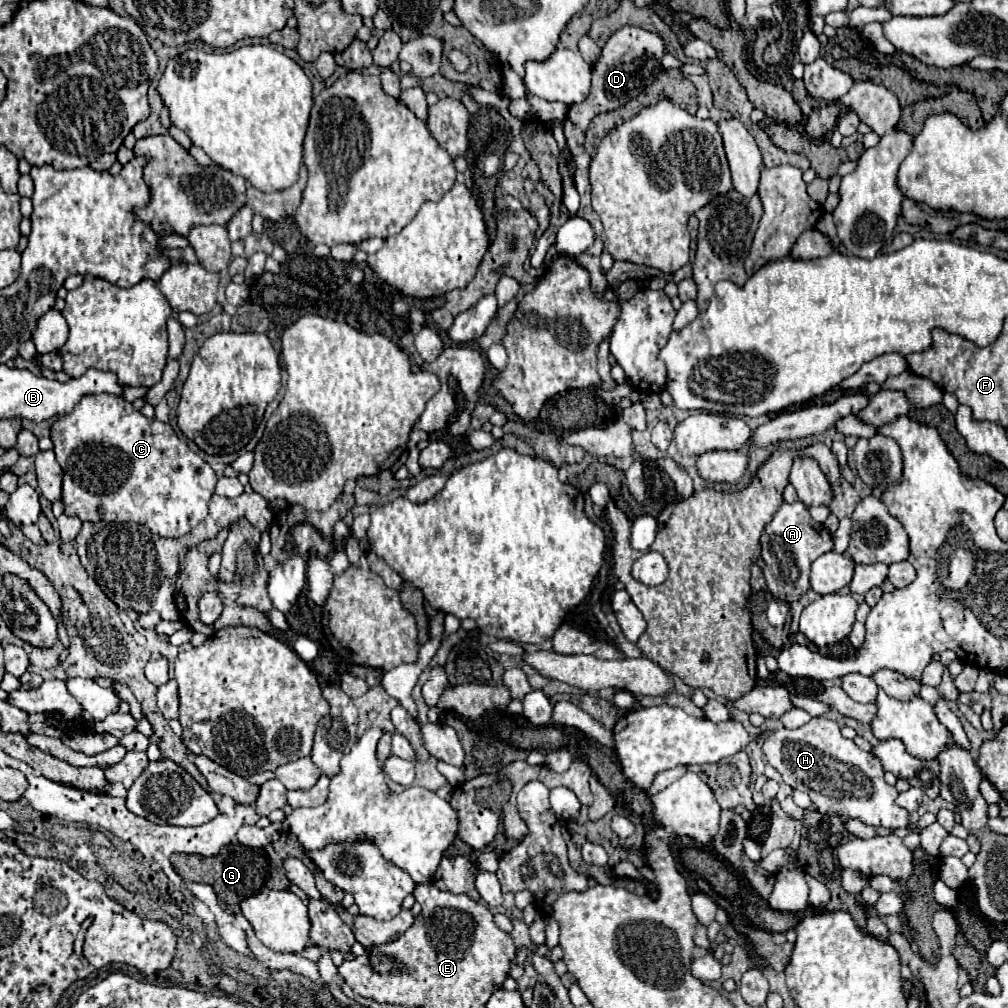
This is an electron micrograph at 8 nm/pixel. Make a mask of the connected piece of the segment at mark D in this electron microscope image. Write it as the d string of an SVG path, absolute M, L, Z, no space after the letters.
M624 26L620 28L618 32L614 32L606 46L602 48L602 54L598 58L598 62L594 64L594 74L592 74L592 88L590 88L590 94L586 96L584 102L580 104L574 104L568 108L568 114L566 114L566 120L562 122L564 126L564 136L566 136L566 142L568 142L568 148L570 152L574 154L574 162L576 162L576 190L582 198L582 204L580 204L580 216L584 216L592 228L596 230L596 242L586 250L582 252L576 262L586 268L590 272L590 286L592 286L592 292L600 298L604 294L604 290L608 288L606 284L606 276L602 274L602 268L600 268L600 254L602 254L602 246L604 246L604 228L602 228L602 222L598 218L598 214L592 210L592 204L590 204L590 182L588 182L588 170L590 170L590 156L588 152L584 150L584 132L590 124L590 120L602 112L610 112L614 108L620 108L624 106L626 102L630 102L632 98L636 98L640 92L644 92L652 82L654 78L658 76L660 72L660 62L662 62L662 56L664 56L664 42L658 34L654 32L648 32L644 28L638 28L638 26Z

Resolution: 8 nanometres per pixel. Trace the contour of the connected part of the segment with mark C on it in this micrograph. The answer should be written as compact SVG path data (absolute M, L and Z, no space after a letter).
M84 396L76 408L52 424L56 458L64 470L62 502L64 514L82 522L138 522L162 538L180 538L206 518L208 502L218 482L214 470L186 444L178 440L172 426L148 420L120 396Z

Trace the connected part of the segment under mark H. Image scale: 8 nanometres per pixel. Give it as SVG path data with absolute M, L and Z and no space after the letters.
M812 718L806 726L802 726L798 730L788 730L788 728L776 730L764 740L762 748L764 748L766 756L768 756L768 762L782 774L784 782L788 786L792 786L794 790L808 792L808 796L816 804L818 812L824 812L828 816L840 816L842 820L858 818L864 824L870 824L870 826L876 826L876 828L882 826L882 828L896 830L896 828L914 826L914 822L910 822L910 812L900 808L900 806L896 806L894 800L898 796L898 790L884 782L884 770L882 770L880 760L876 760L874 754L860 750L854 744L854 740L842 738L840 728L838 728L838 724L834 720Z

